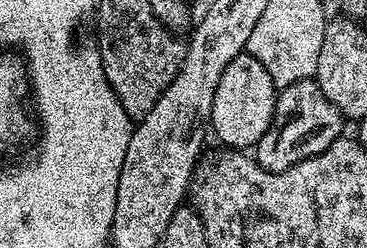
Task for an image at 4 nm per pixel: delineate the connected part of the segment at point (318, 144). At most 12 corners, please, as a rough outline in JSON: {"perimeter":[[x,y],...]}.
{"perimeter":[[315,78],[279,88],[254,158],[285,171],[326,149],[346,120]]}

